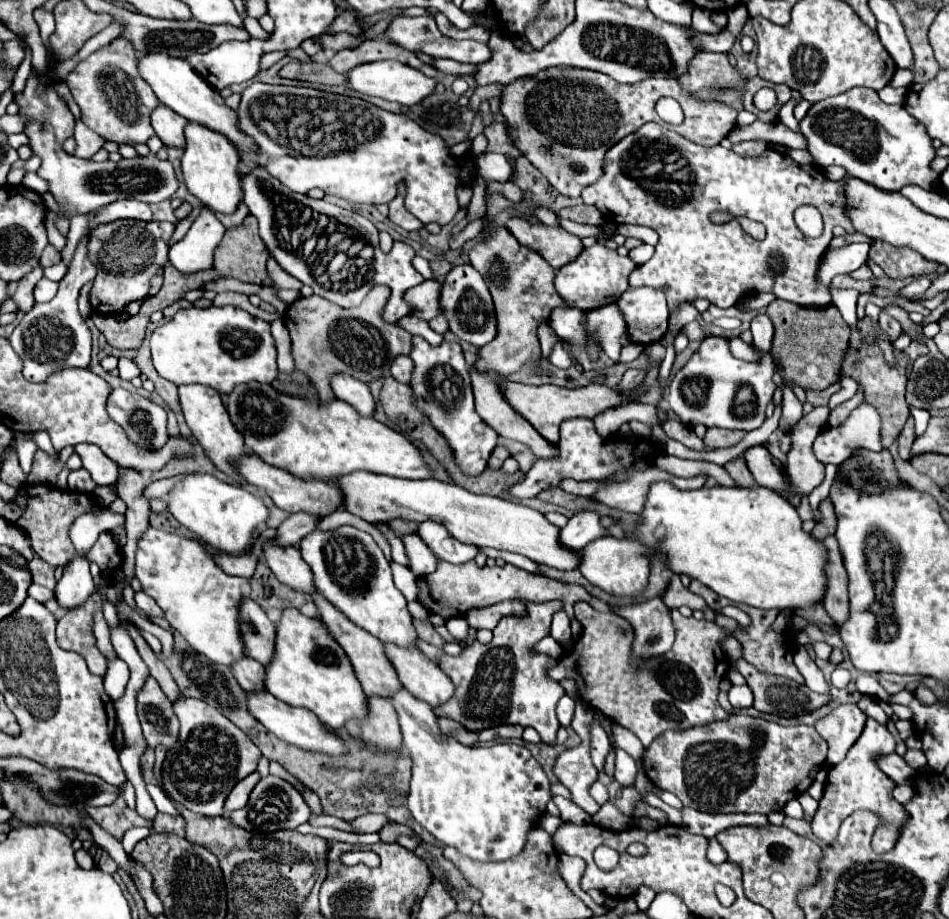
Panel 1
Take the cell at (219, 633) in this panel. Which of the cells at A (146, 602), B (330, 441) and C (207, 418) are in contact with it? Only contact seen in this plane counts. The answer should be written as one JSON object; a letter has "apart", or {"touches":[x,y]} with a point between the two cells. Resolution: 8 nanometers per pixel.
{"A":{"touches":[154,600]},"B":"apart","C":"apart"}

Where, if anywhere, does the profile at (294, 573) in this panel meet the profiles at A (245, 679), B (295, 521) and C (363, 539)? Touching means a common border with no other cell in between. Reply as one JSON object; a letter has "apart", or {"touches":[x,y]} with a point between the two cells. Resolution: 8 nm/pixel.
{"A":"apart","B":{"touches":[282,545]},"C":{"touches":[309,566]}}

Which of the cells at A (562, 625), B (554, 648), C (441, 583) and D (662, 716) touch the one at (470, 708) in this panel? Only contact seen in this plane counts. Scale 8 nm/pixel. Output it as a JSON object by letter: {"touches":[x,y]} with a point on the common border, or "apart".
{"A":{"touches":[551,619]},"B":{"touches":[541,652]},"C":{"touches":[546,600]},"D":{"touches":[549,675]}}

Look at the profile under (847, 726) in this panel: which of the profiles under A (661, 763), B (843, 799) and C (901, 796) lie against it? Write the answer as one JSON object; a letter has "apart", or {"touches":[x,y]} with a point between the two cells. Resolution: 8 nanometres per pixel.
{"A":{"touches":[823,740]},"B":{"touches":[851,745]},"C":"apart"}

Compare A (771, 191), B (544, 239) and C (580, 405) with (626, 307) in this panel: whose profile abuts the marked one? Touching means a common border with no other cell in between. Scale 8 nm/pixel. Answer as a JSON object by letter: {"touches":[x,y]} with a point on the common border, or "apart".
{"A":{"touches":[645,285]},"B":"apart","C":"apart"}

